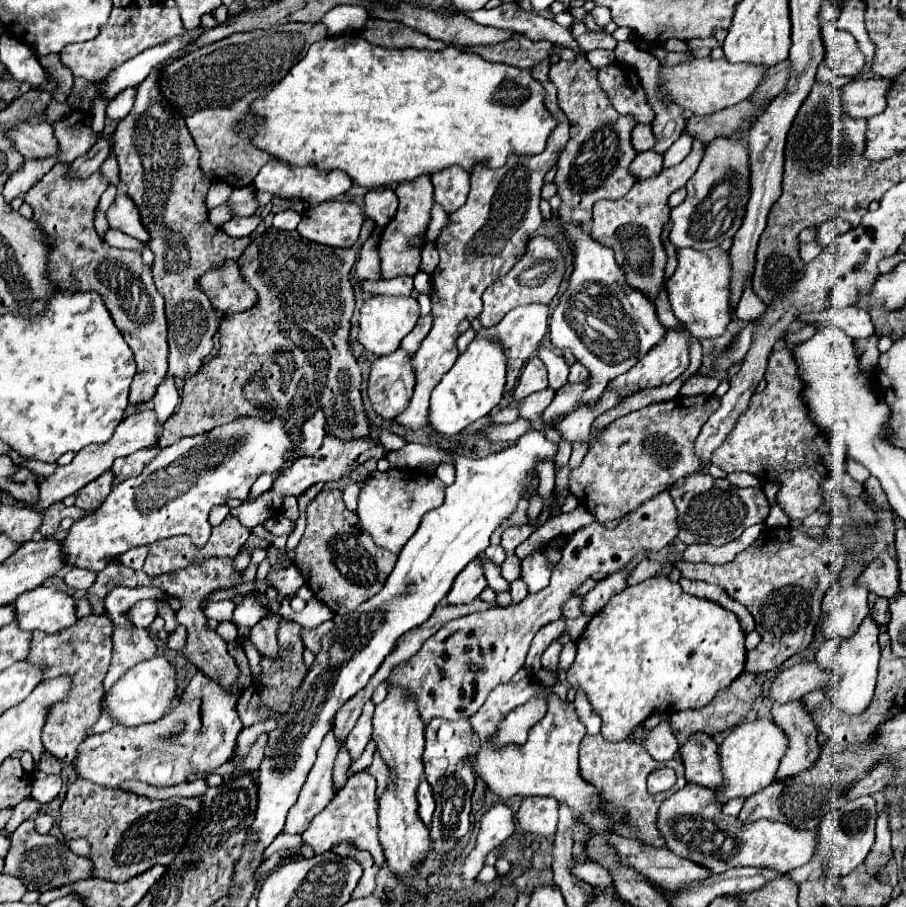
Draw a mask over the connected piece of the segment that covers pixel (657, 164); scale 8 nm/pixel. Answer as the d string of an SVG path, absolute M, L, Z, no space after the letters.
M645 151L635 155L633 163L629 165L629 173L635 179L647 179L654 177L663 169L663 157L655 151Z

